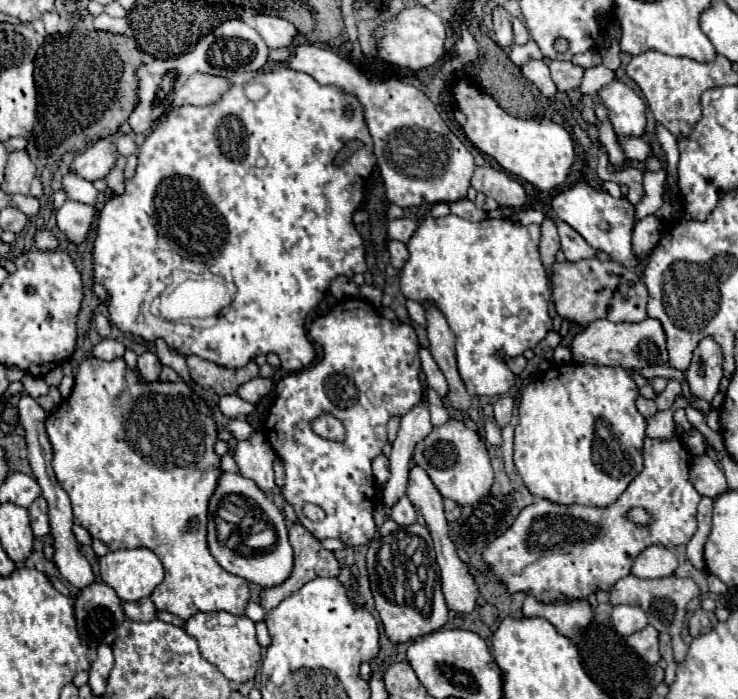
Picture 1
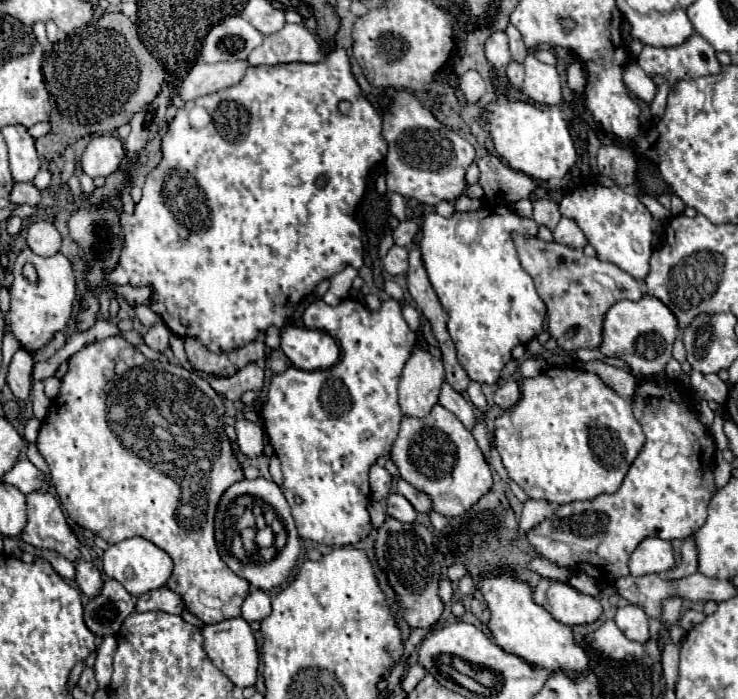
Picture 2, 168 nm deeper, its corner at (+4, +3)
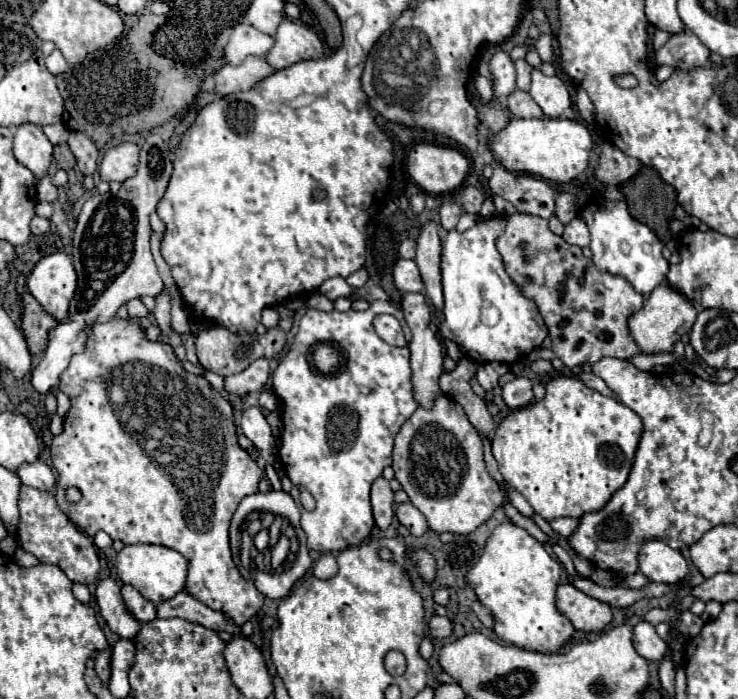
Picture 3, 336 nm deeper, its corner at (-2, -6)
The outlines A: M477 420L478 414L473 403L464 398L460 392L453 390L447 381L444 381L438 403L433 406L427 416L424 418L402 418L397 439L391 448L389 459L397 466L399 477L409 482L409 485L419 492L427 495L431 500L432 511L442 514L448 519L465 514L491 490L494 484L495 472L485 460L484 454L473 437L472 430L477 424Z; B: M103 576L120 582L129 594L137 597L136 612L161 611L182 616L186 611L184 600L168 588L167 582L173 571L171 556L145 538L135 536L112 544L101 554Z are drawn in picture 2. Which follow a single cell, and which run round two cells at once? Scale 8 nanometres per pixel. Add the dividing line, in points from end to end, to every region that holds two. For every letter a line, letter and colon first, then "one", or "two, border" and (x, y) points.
A: two, border (438, 403), (448, 409), (471, 431)
B: two, border (166, 585), (150, 589), (137, 597)

